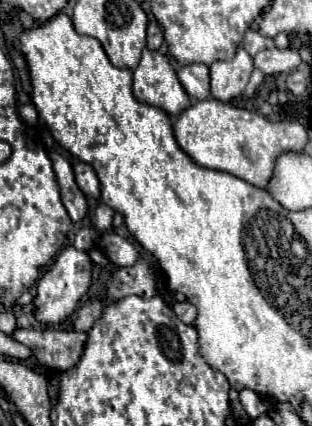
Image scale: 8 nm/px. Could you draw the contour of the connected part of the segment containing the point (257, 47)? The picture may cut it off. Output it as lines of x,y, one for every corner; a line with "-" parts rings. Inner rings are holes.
249,30
249,32
245,34
245,38
243,38
243,48
245,48
251,56
255,56
257,52
267,50
267,48
271,48
271,46
273,46
273,38
265,38
265,36
261,36
259,32
255,32
255,30

